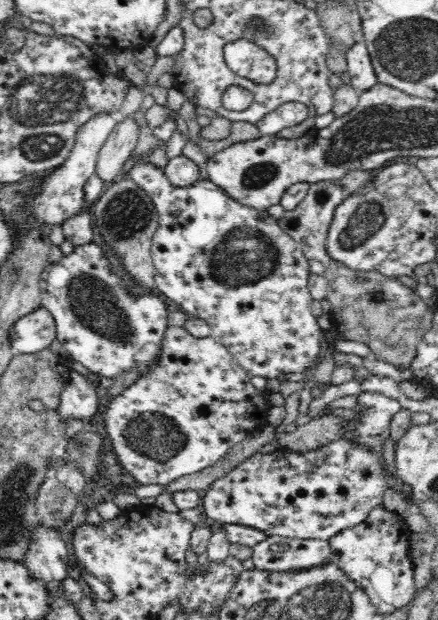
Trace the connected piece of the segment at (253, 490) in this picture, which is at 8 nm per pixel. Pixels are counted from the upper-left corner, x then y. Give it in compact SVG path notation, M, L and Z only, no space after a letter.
M362 392L357 395L367 412L360 416L357 412L344 418L346 435L312 451L292 451L280 447L273 453L254 453L238 463L222 478L218 477L207 489L203 498L204 513L218 525L238 524L262 530L267 536L280 535L290 539L321 539L329 541L334 535L349 527L365 522L370 511L383 506L383 495L390 488L381 472L386 466L382 457L382 447L390 436L393 415L403 407L398 400L382 393Z

